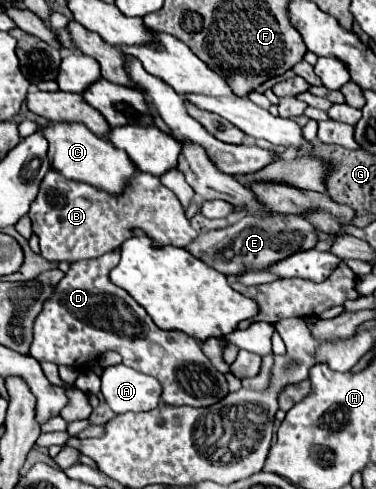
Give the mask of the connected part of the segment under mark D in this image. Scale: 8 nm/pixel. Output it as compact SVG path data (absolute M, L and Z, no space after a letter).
M107 252L95 260L73 262L65 278L57 284L43 312L35 320L31 356L39 362L85 368L85 364L113 350L121 354L123 364L157 378L163 386L161 400L171 406L211 406L229 394L227 378L203 354L193 338L159 330L159 326L141 310L125 290L109 282L109 270L121 260L119 252Z

